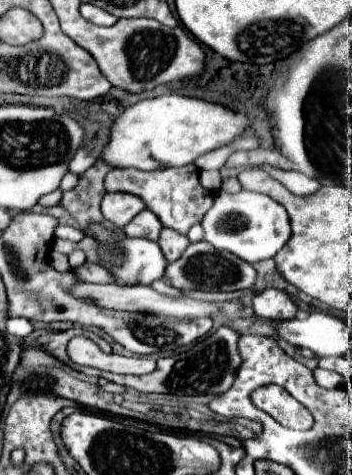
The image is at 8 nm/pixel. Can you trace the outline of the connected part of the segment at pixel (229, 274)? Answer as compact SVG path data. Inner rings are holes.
M196 242L196 244L188 244L184 254L176 262L166 266L164 280L180 292L188 292L188 290L222 290L222 292L228 292L228 290L250 288L256 280L256 270L248 262L240 260L234 254L220 252L206 242Z

